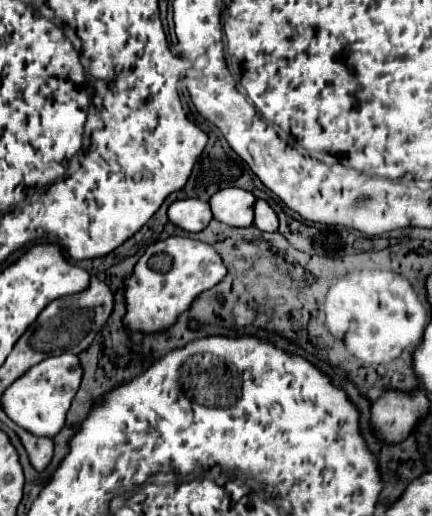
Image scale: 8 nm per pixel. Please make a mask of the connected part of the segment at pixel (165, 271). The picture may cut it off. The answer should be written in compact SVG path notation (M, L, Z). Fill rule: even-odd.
M169 237L165 241L159 241L155 245L149 245L147 251L141 255L141 259L135 265L133 275L125 281L125 299L127 299L127 315L125 325L133 333L149 333L149 331L161 331L173 325L177 321L177 315L181 315L189 305L197 299L199 293L215 287L223 277L227 269L219 253L203 241L189 239L189 237Z

